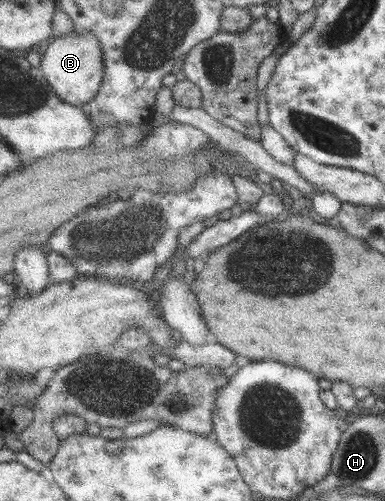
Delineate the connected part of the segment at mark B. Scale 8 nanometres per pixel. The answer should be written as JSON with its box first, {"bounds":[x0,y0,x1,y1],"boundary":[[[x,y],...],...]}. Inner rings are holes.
{"bounds":[40,31,105,106],"boundary":[[[74,31],[54,39],[48,45],[40,67],[57,92],[57,96],[71,105],[79,106],[97,97],[103,83],[103,75],[105,75],[105,59],[104,47],[101,46],[101,41],[95,34]]]}

